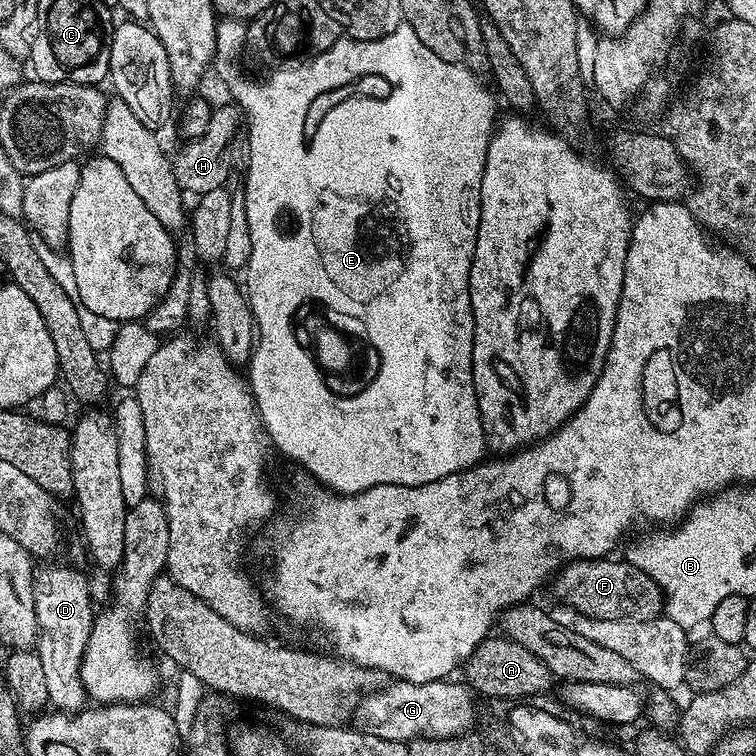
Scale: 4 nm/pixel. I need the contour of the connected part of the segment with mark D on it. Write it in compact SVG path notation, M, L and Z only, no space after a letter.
M44 568L35 573L36 597L34 598L34 614L36 615L36 642L34 650L38 658L42 658L42 671L46 677L46 694L49 705L57 713L75 714L85 707L86 693L80 682L80 667L90 642L94 607L92 596L88 593L88 580L76 568Z

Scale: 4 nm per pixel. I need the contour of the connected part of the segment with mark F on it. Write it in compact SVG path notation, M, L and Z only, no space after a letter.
M601 558L599 560L569 560L563 568L551 577L550 588L559 603L573 608L578 614L586 614L599 620L655 620L664 611L664 595L656 587L650 574L638 570L638 566L629 564L627 559Z

